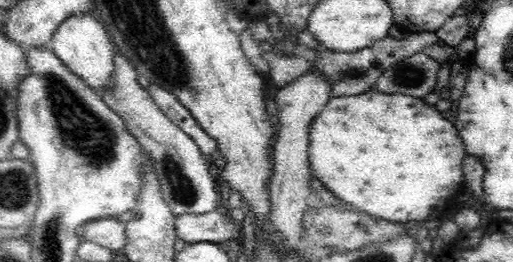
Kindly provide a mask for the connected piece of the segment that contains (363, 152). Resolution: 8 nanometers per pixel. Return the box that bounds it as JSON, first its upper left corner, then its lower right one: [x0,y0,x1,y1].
[308,88,466,223]

